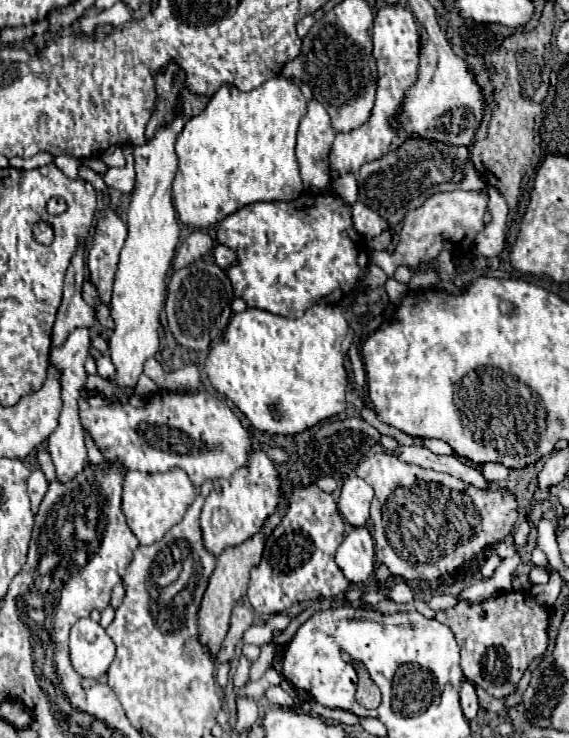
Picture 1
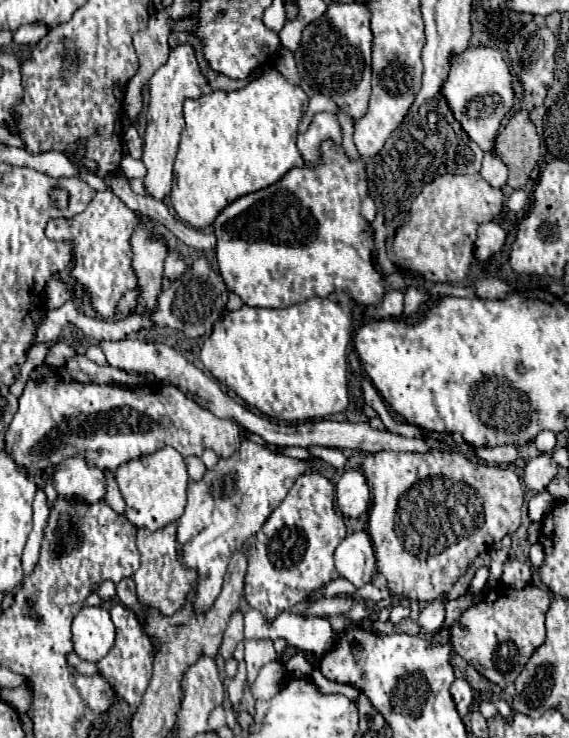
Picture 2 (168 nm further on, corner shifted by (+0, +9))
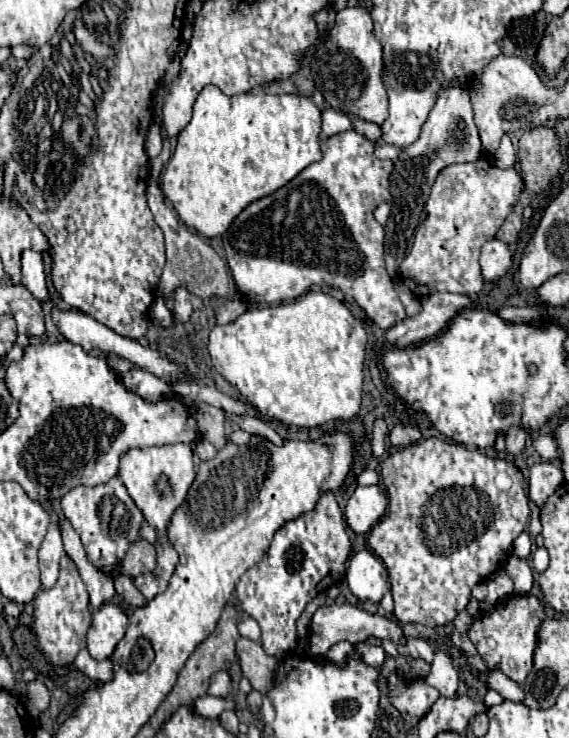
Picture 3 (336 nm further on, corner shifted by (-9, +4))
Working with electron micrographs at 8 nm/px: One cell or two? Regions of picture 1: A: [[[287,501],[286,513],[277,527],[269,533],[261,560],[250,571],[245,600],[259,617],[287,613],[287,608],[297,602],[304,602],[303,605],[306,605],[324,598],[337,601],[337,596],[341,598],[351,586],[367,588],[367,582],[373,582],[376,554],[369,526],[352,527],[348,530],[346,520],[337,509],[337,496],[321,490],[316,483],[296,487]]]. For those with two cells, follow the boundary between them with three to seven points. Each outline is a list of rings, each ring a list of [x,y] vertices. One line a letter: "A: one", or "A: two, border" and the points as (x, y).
A: two, border (347, 529), (342, 542), (334, 554), (334, 562), (351, 585)

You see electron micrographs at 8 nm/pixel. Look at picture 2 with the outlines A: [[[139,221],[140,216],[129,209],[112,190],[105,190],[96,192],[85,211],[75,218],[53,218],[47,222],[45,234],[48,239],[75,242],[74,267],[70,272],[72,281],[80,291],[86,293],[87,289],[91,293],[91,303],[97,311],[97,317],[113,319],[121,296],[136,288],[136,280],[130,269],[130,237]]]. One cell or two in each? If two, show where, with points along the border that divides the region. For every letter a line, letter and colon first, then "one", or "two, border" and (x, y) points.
A: one

